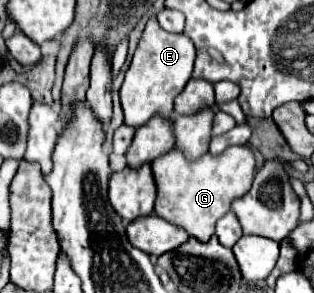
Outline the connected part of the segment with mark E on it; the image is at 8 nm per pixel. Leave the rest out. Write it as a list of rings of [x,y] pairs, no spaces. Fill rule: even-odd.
[[[152,17],[136,47],[136,53],[132,57],[132,63],[126,71],[120,89],[124,121],[132,127],[140,127],[156,113],[160,113],[162,117],[172,117],[174,97],[188,83],[194,69],[194,59],[196,59],[196,47],[192,39],[186,37],[184,33],[166,33]]]

